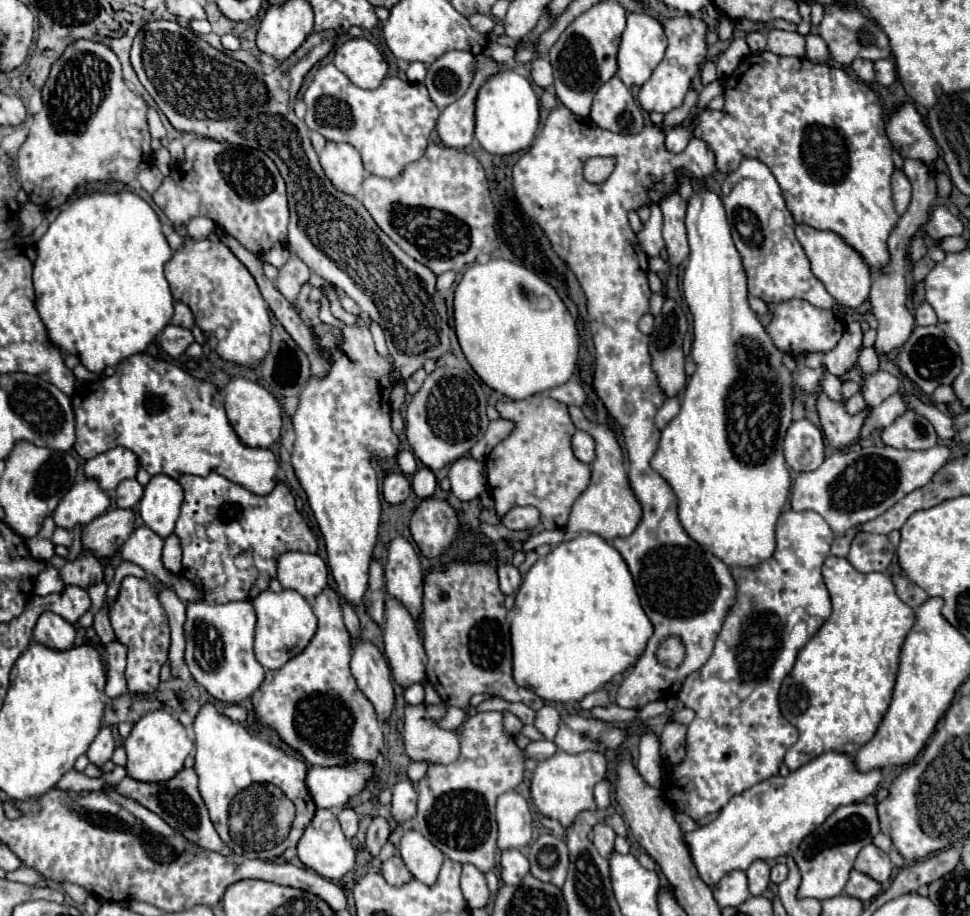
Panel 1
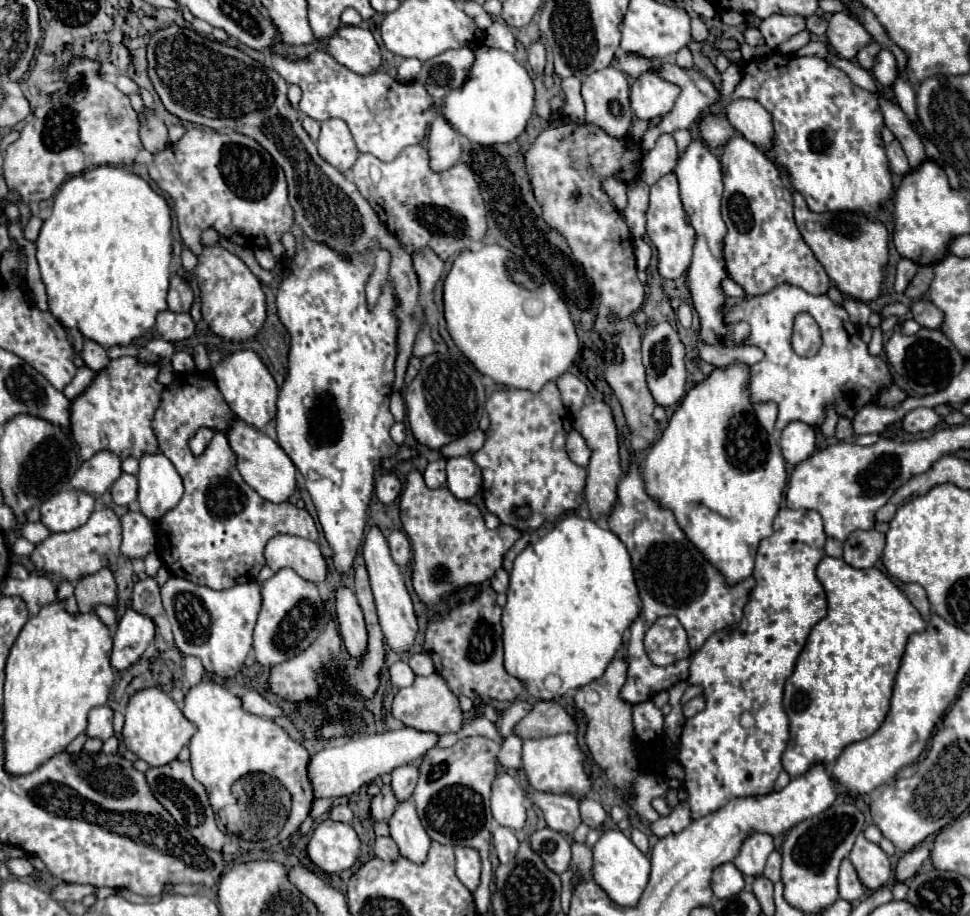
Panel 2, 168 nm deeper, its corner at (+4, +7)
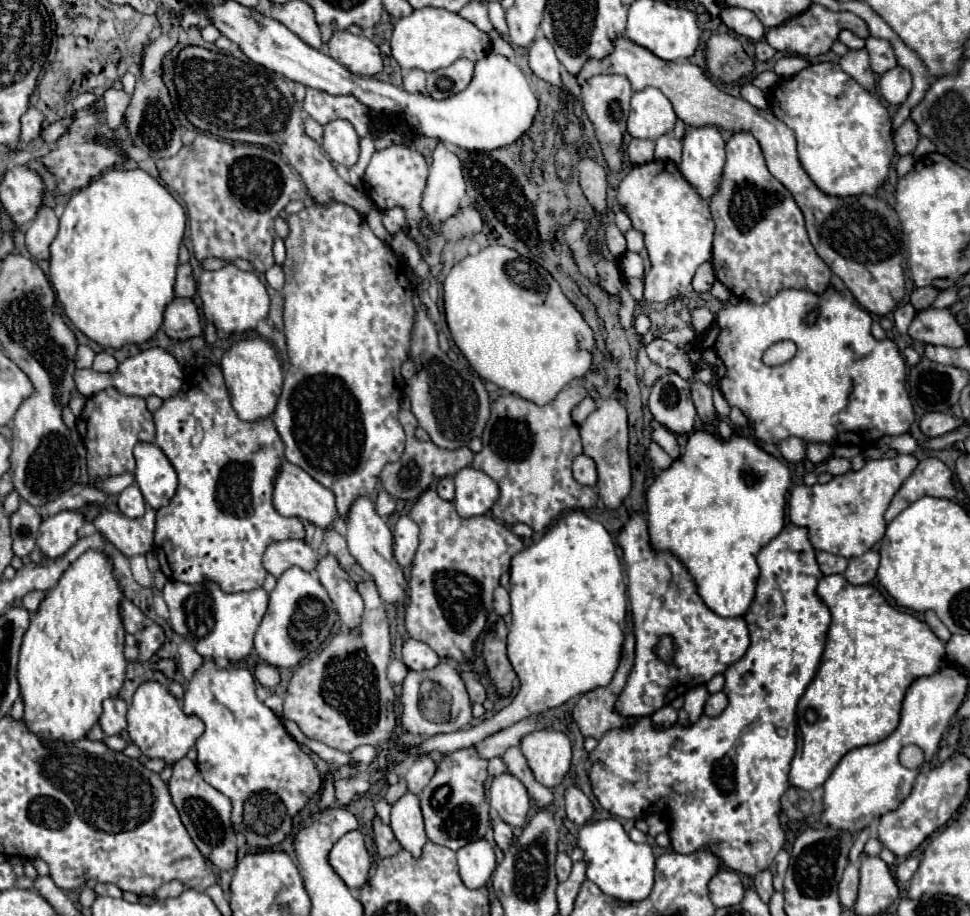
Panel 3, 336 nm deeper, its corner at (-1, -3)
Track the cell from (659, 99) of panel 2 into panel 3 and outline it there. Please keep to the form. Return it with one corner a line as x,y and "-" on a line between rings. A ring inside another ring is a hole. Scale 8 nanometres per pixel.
645,88
633,94
627,120
627,132
633,138
657,140
673,130
675,122
677,116
671,102
657,88

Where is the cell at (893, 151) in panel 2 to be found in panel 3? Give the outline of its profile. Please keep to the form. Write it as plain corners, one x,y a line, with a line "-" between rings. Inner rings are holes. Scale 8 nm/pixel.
905,120
905,124
895,132
893,142
895,142
895,150
899,156
907,156
915,150
919,140
919,132
915,128
915,124
911,120

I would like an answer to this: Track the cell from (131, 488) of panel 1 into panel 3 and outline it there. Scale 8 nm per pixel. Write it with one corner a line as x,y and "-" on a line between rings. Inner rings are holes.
129,486
119,494
119,510
127,516
127,518
139,518
145,514
145,500
143,494
139,490
139,486

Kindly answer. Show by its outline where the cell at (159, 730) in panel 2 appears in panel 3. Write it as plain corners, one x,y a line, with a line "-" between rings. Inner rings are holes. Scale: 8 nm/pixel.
145,682
137,688
133,702
127,710
127,732
133,744
139,746
141,754
147,758
161,758
167,766
181,760
203,734
203,722
197,716
183,714
179,700
159,682

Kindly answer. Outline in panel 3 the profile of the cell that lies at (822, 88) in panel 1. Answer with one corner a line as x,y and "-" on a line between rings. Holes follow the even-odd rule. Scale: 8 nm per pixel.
817,62
809,68
803,68
789,80
781,80
775,88
769,110
795,132
799,162
823,194
839,198
861,194
873,196
877,188
881,188
887,180
891,160
895,156
889,114
885,106
875,96
871,96
871,92
859,86
851,76
847,76
839,64

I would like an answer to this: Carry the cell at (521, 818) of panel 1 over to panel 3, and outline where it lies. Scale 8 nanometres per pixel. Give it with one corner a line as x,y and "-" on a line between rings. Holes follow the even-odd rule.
509,772
493,778
491,790
489,790
489,800
491,800
491,808
509,826
521,830
527,824
529,794
527,794
525,786

